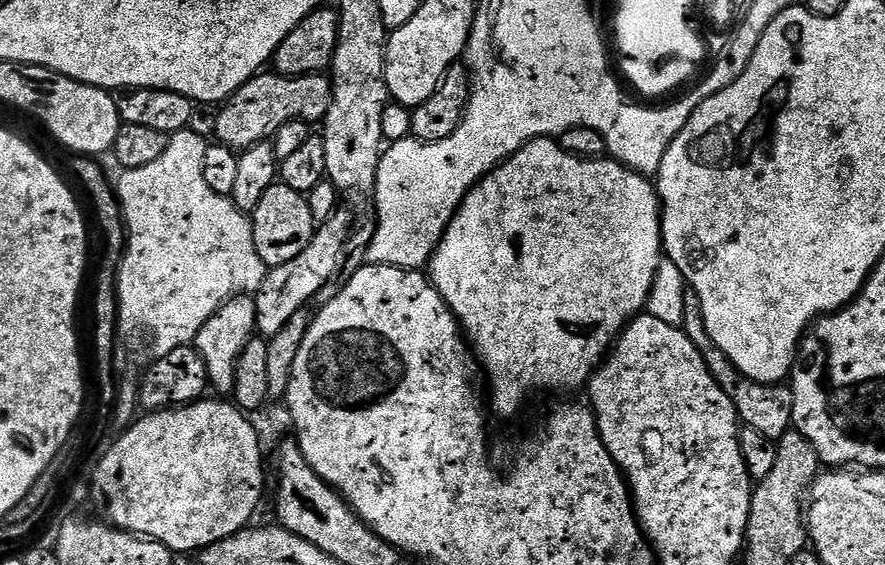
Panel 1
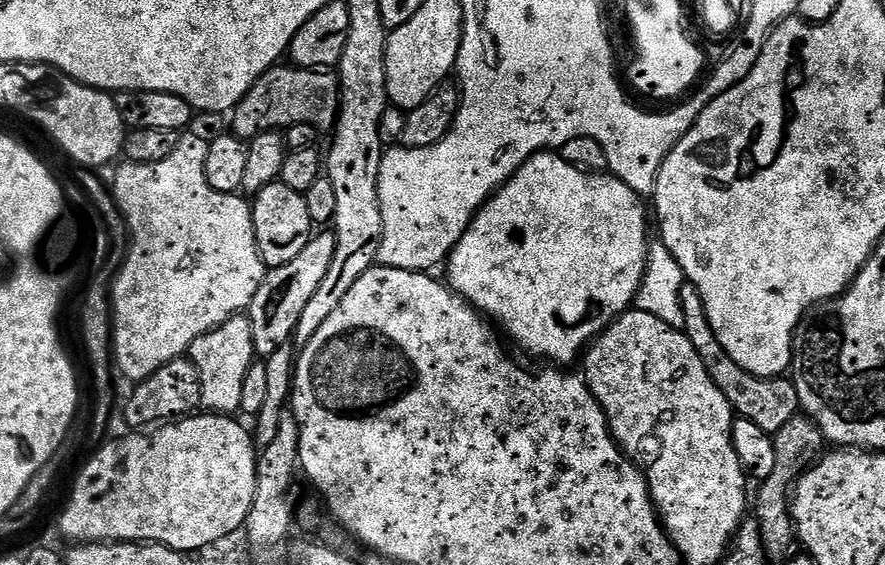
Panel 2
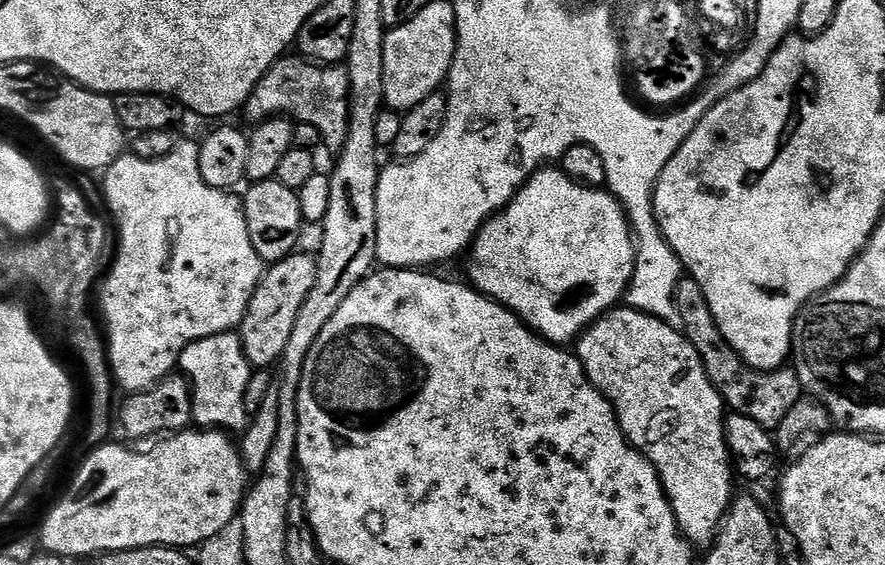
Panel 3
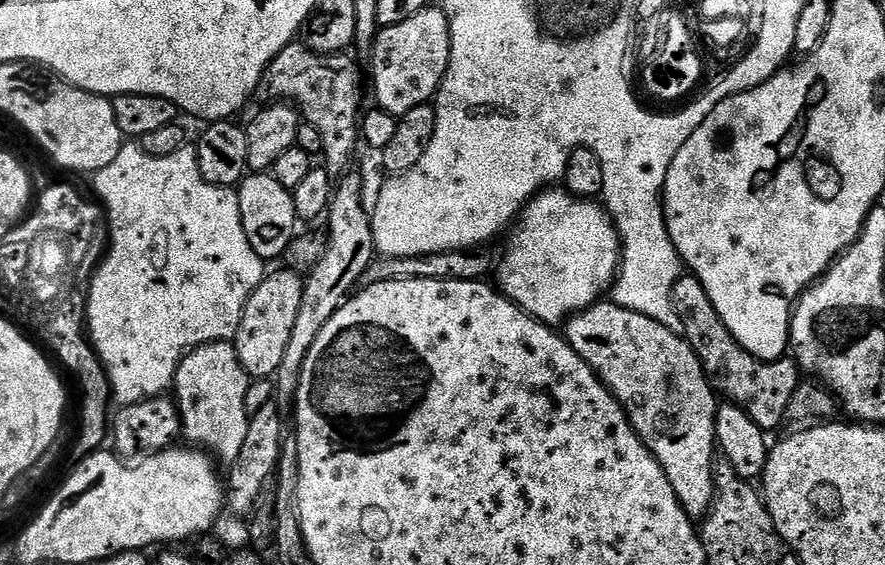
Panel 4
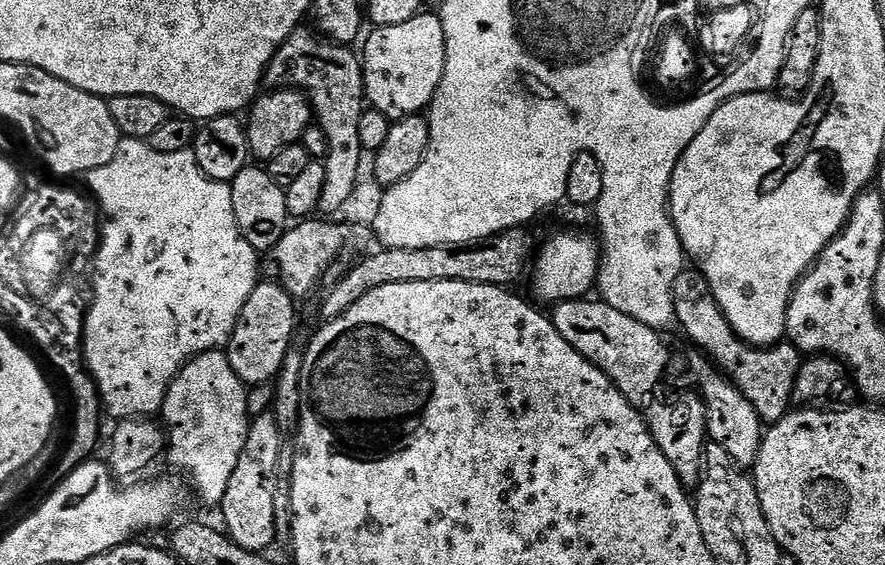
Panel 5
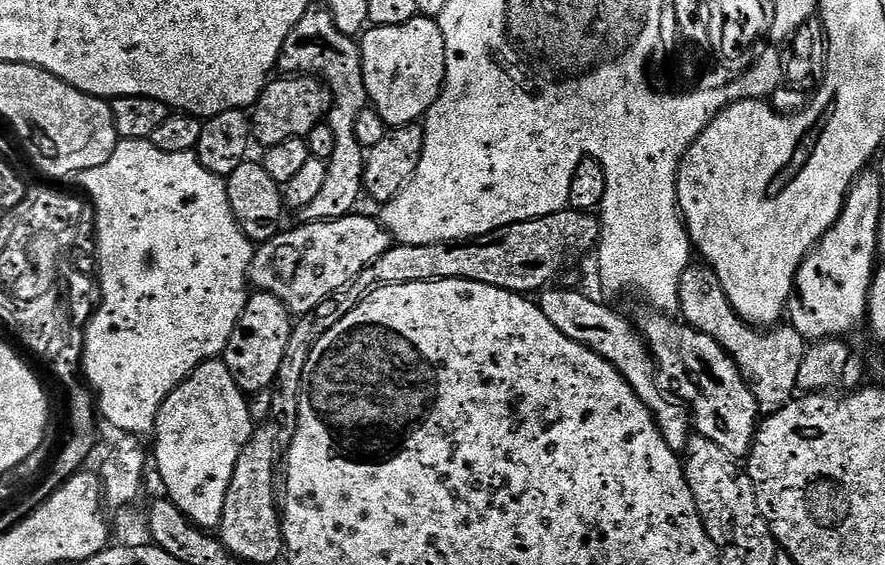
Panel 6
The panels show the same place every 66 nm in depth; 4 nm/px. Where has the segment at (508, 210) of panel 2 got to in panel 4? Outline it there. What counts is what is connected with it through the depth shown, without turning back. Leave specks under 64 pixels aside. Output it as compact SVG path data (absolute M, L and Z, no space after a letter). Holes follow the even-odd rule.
M556 186L549 187L543 192L537 192L524 205L523 212L511 225L507 236L508 249L504 257L498 260L499 291L514 301L523 312L530 313L543 324L563 325L576 313L597 303L603 297L600 296L603 292L604 295L611 293L620 267L620 236L616 233L612 217L599 203L581 200L579 196L573 196L571 192Z

